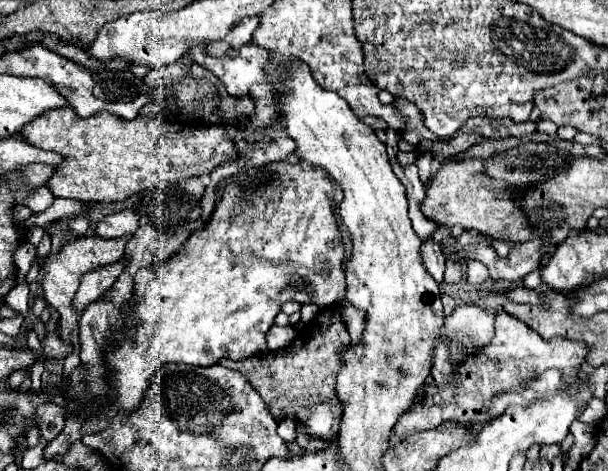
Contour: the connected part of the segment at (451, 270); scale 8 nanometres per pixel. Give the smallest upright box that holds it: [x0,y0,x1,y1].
[443,261,462,284]

